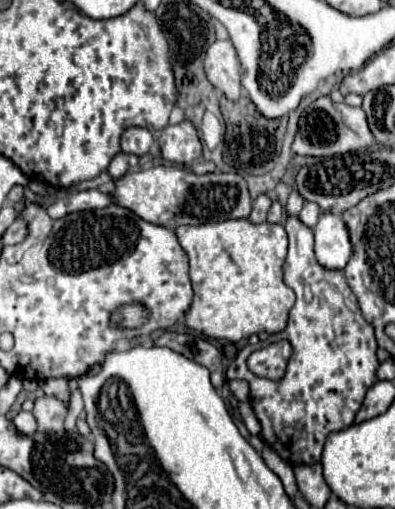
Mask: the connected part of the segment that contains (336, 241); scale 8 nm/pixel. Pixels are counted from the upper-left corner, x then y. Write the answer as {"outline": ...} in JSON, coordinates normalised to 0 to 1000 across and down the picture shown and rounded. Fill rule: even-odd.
{"outline":[[[795,454],[795,497],[815,525],[871,528],[886,509],[886,466],[876,458],[805,458]]]}

